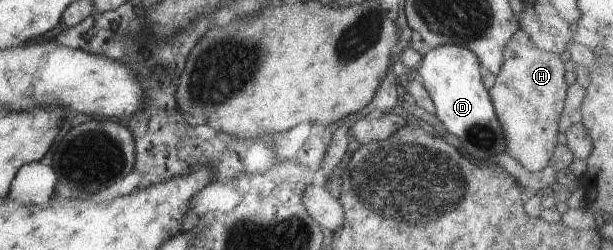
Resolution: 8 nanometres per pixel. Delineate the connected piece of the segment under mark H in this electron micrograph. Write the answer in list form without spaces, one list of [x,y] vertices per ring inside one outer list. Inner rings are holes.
[[[527,27],[513,32],[503,48],[500,72],[497,73],[493,86],[488,89],[488,94],[495,115],[503,129],[505,152],[516,159],[527,171],[536,172],[547,167],[553,148],[557,144],[558,119],[566,98],[568,85],[563,78],[565,71],[559,55],[535,47],[530,37],[531,33]]]

